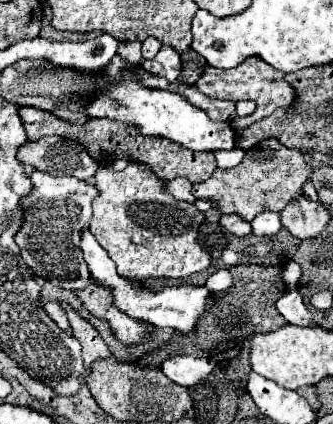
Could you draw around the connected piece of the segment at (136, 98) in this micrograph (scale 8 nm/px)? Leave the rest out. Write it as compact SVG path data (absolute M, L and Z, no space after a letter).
M123 71L121 83L107 83L99 91L99 95L87 103L87 115L89 117L109 117L115 121L129 121L145 135L157 135L171 139L185 149L195 151L215 151L215 149L233 149L235 147L235 129L229 121L213 121L209 115L191 105L185 97L161 89L147 89L139 81L139 77L133 71Z

